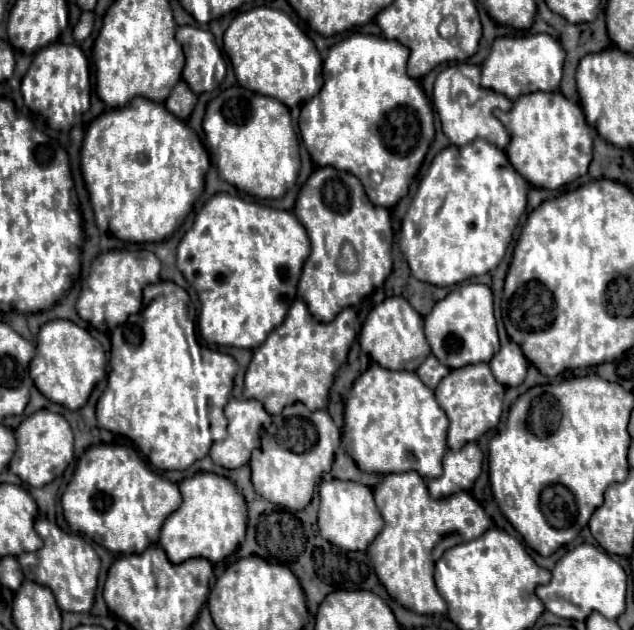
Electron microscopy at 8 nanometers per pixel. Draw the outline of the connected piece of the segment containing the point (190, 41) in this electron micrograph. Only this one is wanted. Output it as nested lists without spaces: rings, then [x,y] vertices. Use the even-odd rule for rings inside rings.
[[[183,25],[177,29],[175,39],[181,43],[183,53],[187,57],[183,79],[195,93],[213,91],[215,89],[215,65],[221,61],[221,51],[215,45],[211,31],[203,31],[199,27]]]

